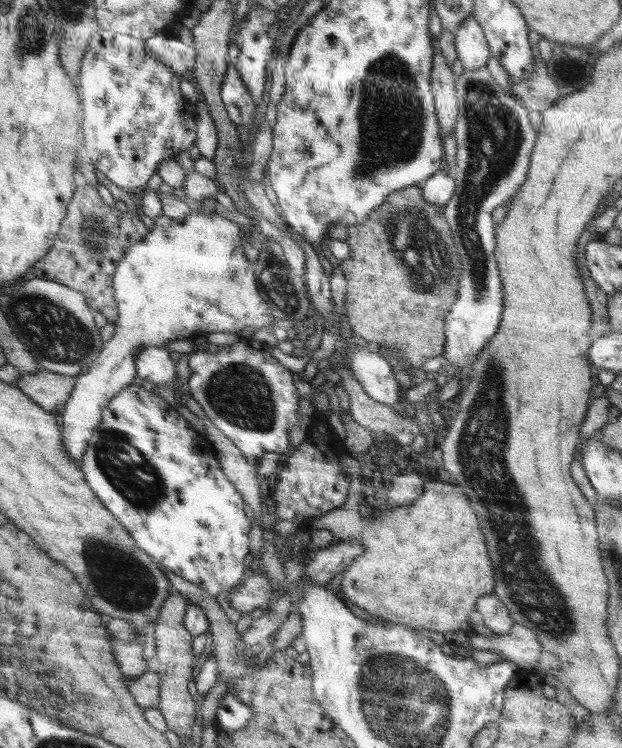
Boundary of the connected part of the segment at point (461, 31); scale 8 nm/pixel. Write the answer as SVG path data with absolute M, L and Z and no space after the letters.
M471 15L454 32L457 60L465 71L476 71L486 67L490 59L490 48L479 22Z

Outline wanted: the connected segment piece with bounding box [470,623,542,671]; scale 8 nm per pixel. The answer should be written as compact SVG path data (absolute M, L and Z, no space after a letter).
M514 623L504 634L484 636L471 634L470 645L476 650L491 650L504 661L516 664L522 670L532 670L541 658L542 646L536 634L525 626Z

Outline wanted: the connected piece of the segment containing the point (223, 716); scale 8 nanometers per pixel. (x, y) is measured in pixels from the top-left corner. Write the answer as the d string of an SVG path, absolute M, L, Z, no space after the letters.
M232 693L222 694L216 710L216 718L221 730L237 731L243 729L252 720L252 710Z

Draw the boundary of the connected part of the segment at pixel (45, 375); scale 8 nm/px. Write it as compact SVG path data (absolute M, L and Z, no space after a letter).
M47 370L38 373L21 373L16 380L18 390L30 397L40 408L52 411L70 398L76 377L64 376Z

